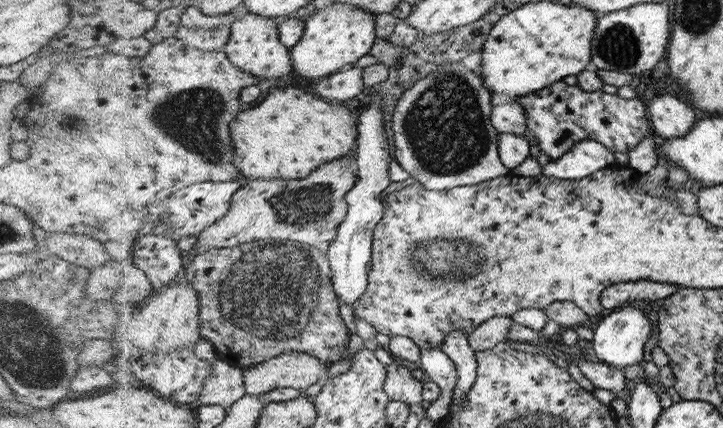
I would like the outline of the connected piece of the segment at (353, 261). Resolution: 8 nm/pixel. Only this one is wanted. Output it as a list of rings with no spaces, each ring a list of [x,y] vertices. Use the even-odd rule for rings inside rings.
[[[371,105],[367,111],[360,116],[360,148],[358,148],[358,162],[360,177],[357,185],[347,199],[350,211],[347,220],[342,224],[336,242],[332,244],[327,254],[331,259],[332,269],[335,272],[335,289],[343,304],[353,307],[366,294],[368,290],[368,261],[371,260],[371,249],[373,246],[373,233],[378,222],[383,218],[383,208],[379,196],[390,184],[388,173],[388,139],[382,125],[384,110],[380,105]]]

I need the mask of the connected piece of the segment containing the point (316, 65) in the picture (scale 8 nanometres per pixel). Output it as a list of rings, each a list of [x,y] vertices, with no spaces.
[[[334,3],[307,20],[304,38],[291,49],[293,65],[300,76],[311,79],[312,82],[326,79],[344,71],[344,66],[356,64],[360,58],[368,56],[376,40],[376,13],[368,12],[356,5]]]

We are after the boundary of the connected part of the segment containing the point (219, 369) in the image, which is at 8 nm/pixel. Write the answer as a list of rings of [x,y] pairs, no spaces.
[[[219,358],[212,364],[215,373],[204,387],[200,402],[203,405],[220,405],[229,410],[249,393],[245,383],[245,369]]]

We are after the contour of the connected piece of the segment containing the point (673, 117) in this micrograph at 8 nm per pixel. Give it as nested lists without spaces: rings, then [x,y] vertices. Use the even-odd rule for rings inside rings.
[[[656,95],[648,105],[651,111],[654,135],[664,138],[684,137],[695,126],[696,112],[676,95]]]

